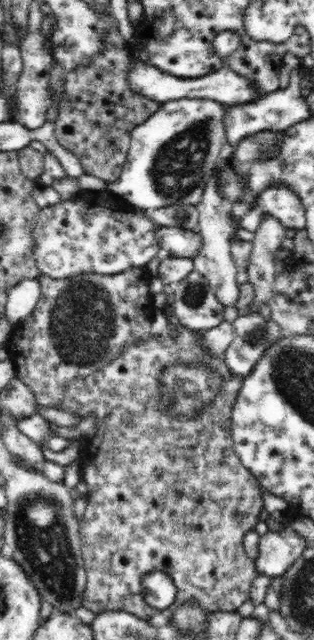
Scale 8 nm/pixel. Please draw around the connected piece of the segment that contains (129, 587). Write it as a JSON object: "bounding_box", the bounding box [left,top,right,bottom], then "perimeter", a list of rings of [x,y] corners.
{"bounding_box":[56,324,264,621],"perimeter":[[[181,324],[177,325],[177,333],[175,336],[170,336],[169,334],[160,335],[160,336],[150,336],[144,340],[136,340],[134,344],[130,344],[130,346],[126,346],[122,352],[120,352],[120,356],[118,358],[114,358],[110,364],[106,364],[106,366],[102,367],[102,370],[97,370],[92,374],[89,374],[85,377],[76,377],[70,385],[66,387],[64,390],[64,398],[60,405],[57,405],[56,409],[64,409],[65,411],[70,411],[72,413],[76,413],[78,416],[78,421],[81,420],[82,417],[94,414],[96,417],[95,420],[95,428],[96,432],[92,438],[88,438],[86,442],[82,443],[82,458],[80,458],[79,466],[81,471],[81,477],[86,482],[87,486],[87,505],[85,508],[84,515],[79,521],[80,523],[80,540],[81,540],[81,553],[84,561],[84,568],[86,571],[87,581],[86,581],[86,590],[82,592],[82,606],[84,606],[87,610],[90,610],[94,614],[98,614],[100,612],[104,612],[104,610],[124,610],[130,614],[134,614],[137,618],[142,618],[143,620],[148,621],[153,614],[158,613],[156,609],[152,606],[149,606],[144,599],[144,594],[142,593],[142,576],[144,574],[150,574],[150,572],[154,572],[154,570],[161,570],[165,572],[176,586],[177,592],[177,600],[178,606],[180,606],[179,602],[190,603],[191,606],[196,606],[196,604],[200,604],[203,608],[206,608],[211,613],[216,613],[218,611],[221,612],[237,612],[238,608],[249,600],[250,592],[251,592],[251,584],[252,581],[258,576],[256,573],[255,562],[252,560],[245,551],[243,547],[243,538],[244,535],[249,531],[255,528],[256,523],[259,521],[258,516],[260,511],[264,508],[264,501],[262,500],[262,493],[264,489],[258,484],[256,477],[242,464],[242,461],[239,459],[239,456],[236,454],[235,446],[233,443],[233,438],[231,437],[231,412],[232,408],[234,408],[234,402],[236,402],[236,398],[240,387],[242,386],[244,376],[238,374],[232,374],[231,370],[227,367],[223,356],[216,356],[216,358],[212,358],[205,350],[203,350],[203,346],[201,345],[201,340],[199,340],[199,331],[190,330]]]}

